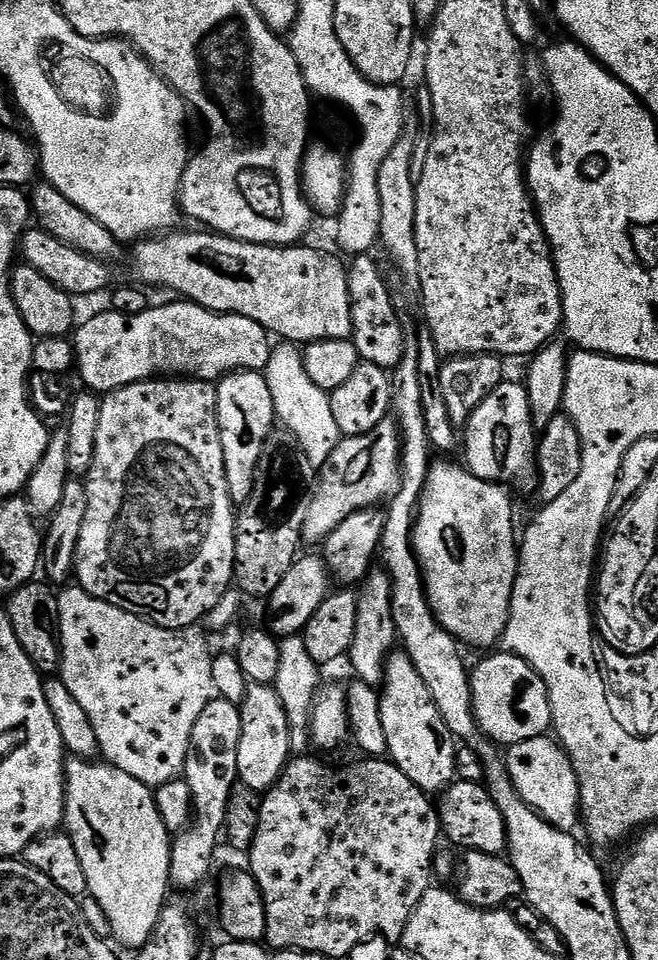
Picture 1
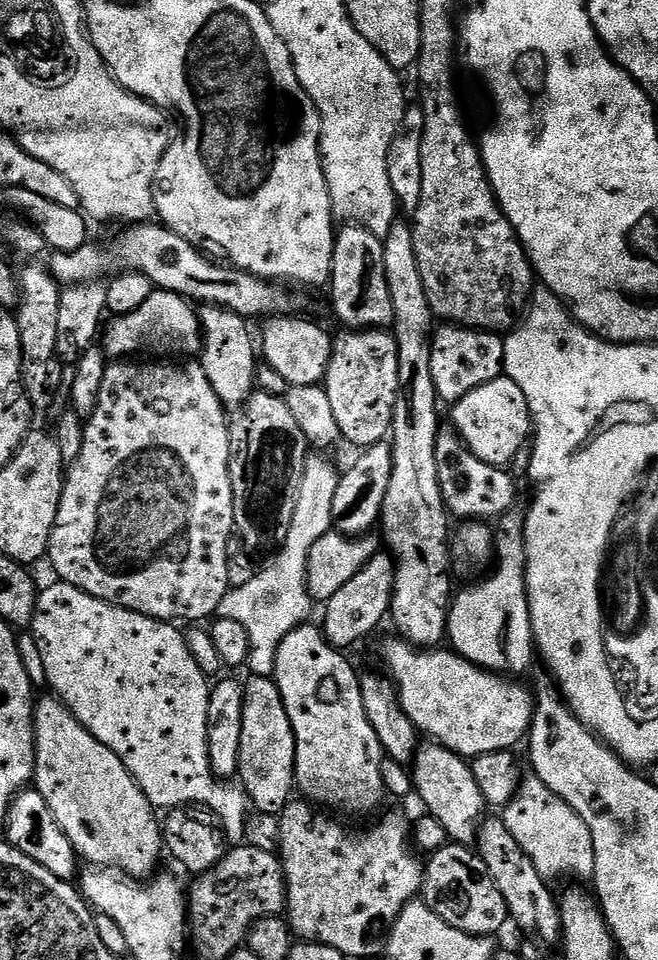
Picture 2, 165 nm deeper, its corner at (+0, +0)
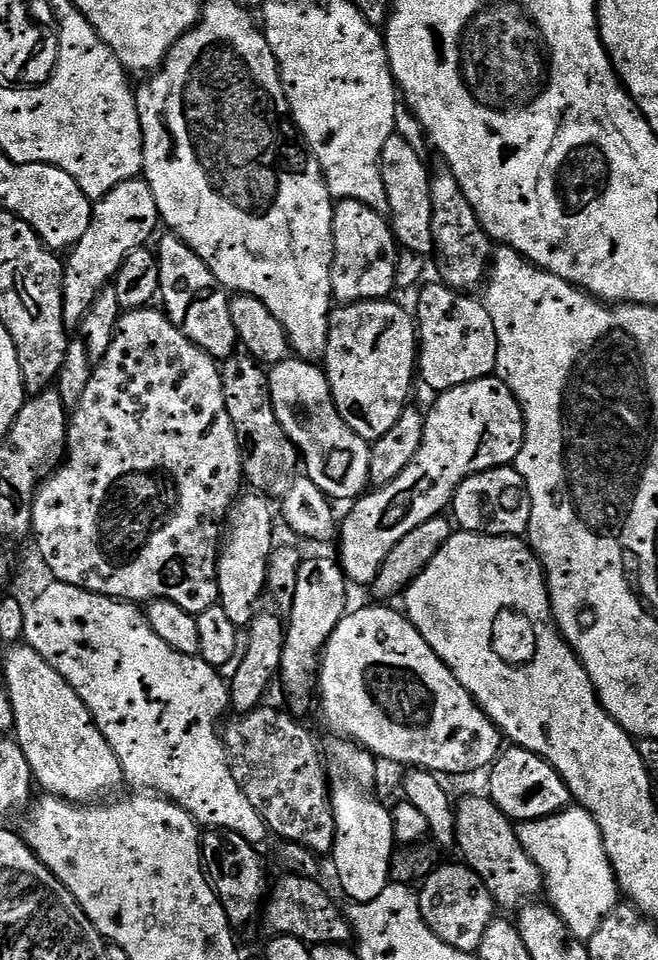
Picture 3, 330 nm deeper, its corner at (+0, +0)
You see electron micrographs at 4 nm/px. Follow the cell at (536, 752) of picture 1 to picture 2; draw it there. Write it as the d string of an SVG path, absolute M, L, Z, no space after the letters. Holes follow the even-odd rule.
M528 774L520 781L520 789L514 794L514 798L502 810L502 818L506 822L506 830L514 834L514 842L522 846L526 858L534 862L538 874L542 874L545 880L555 882L559 876L577 876L585 882L591 881L594 874L594 838L590 838L590 830L582 818L546 782L542 782L534 774Z

